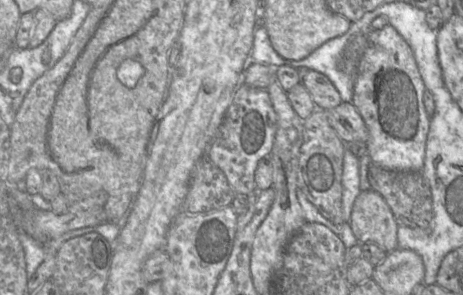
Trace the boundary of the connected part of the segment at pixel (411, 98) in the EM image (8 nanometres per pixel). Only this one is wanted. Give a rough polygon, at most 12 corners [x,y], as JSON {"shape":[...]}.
{"shape":[[367,34],[351,102],[367,153],[422,171],[431,121],[413,51]]}

